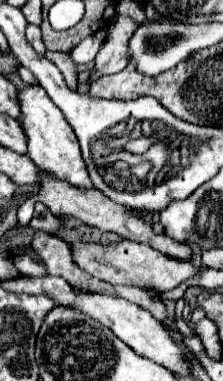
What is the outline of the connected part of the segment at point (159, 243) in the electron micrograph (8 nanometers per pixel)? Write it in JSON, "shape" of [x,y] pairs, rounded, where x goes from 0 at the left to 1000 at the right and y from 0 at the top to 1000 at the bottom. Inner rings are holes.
{"shape":[[[179,451],[179,504],[152,517],[126,522],[81,546],[76,572],[90,593],[130,591],[139,572],[148,570],[152,535],[170,528],[197,530],[233,562],[251,567],[332,567],[332,572],[359,572],[368,583],[404,588],[404,593],[430,593],[466,609],[511,609],[511,614],[538,614],[547,625],[565,630],[610,630],[610,635],[646,635],[646,640],[673,640],[682,651],[700,651],[709,661],[762,672],[762,677],[789,677],[789,682],[861,682],[861,651],[843,651],[834,640],[807,640],[789,630],[771,630],[762,619],[744,614],[700,614],[682,588],[664,577],[646,577],[646,567],[592,556],[583,546],[556,546],[520,530],[502,530],[493,520],[475,520],[448,499],[386,499],[386,493],[323,493],[314,483],[278,478],[278,472],[251,472],[242,462],[215,462],[206,451]]]}

